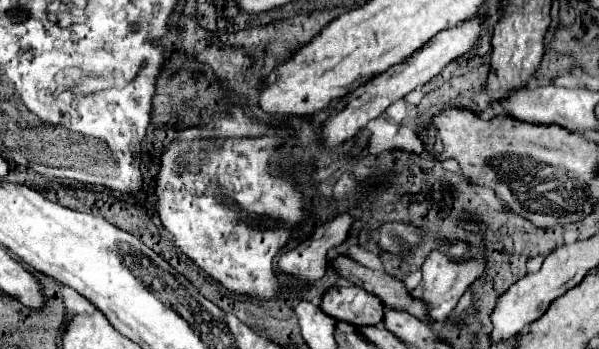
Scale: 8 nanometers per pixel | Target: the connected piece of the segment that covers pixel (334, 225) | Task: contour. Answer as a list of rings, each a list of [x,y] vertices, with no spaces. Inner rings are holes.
[[[339,215],[333,221],[323,223],[309,239],[279,257],[279,269],[299,281],[313,283],[321,279],[327,269],[325,253],[347,239],[351,223],[353,219],[349,215]]]

